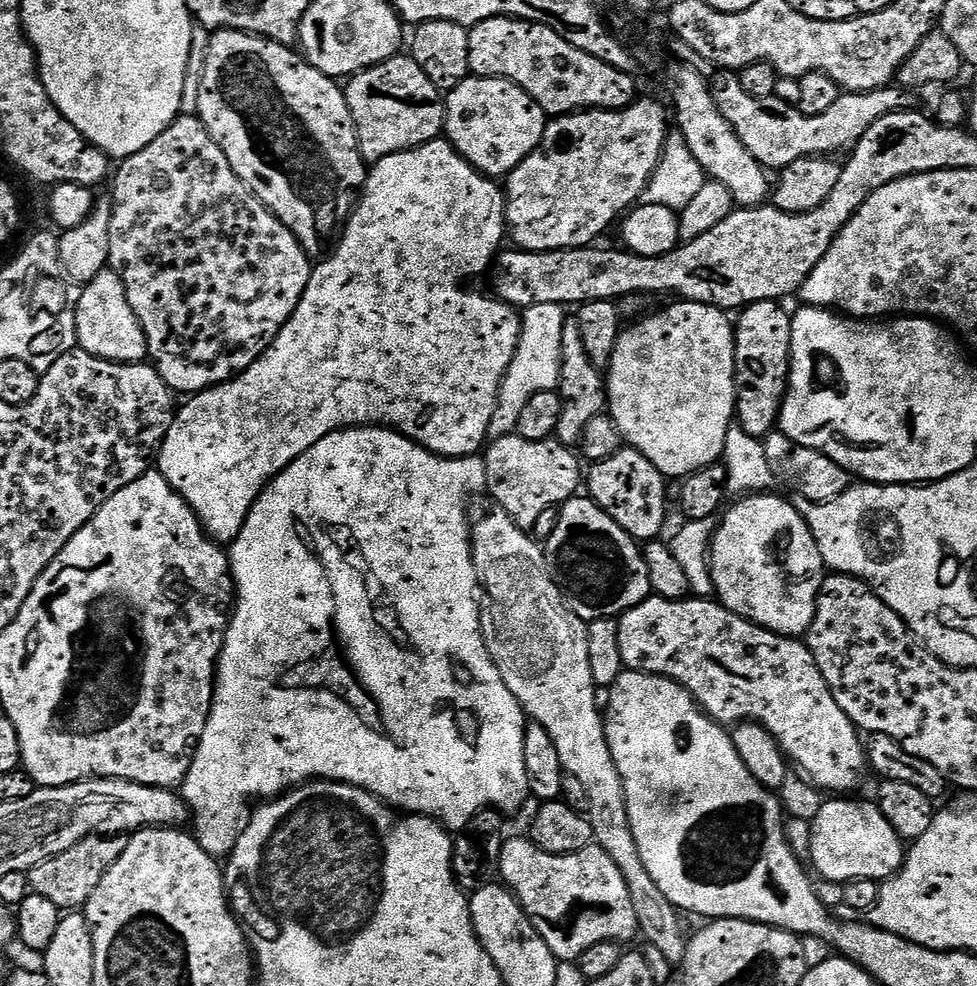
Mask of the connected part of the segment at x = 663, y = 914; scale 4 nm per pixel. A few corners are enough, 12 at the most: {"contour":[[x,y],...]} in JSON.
{"contour":[[505,512],[471,525],[480,633],[586,790],[638,932],[684,962],[638,854],[596,705],[588,624]]}

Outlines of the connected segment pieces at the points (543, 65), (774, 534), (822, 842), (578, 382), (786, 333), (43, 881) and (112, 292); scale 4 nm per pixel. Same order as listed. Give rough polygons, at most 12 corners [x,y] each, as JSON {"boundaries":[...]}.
{"boundaries":[[[541,24],[469,28],[471,75],[513,80],[549,117],[625,108],[629,73]],[[791,499],[719,517],[715,599],[780,636],[814,622],[826,569]],[[828,798],[812,828],[820,878],[883,882],[906,844],[875,803]],[[565,319],[555,439],[579,445],[605,411],[605,373],[590,362],[580,322]],[[763,300],[735,317],[736,415],[777,427],[792,366],[792,317]],[[120,834],[87,836],[28,869],[28,887],[83,909],[122,858]],[[105,270],[75,301],[76,339],[103,360],[148,355],[118,274]]]}

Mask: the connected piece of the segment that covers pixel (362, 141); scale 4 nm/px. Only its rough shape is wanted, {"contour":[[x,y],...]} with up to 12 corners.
{"contour":[[411,55],[344,88],[365,161],[443,133],[445,97]]}

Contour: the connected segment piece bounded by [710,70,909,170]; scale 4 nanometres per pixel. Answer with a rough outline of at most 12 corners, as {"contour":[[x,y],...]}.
{"contour":[[735,71],[710,91],[768,170],[855,148],[909,107],[899,86],[844,92],[808,117],[779,95],[746,94]]}

